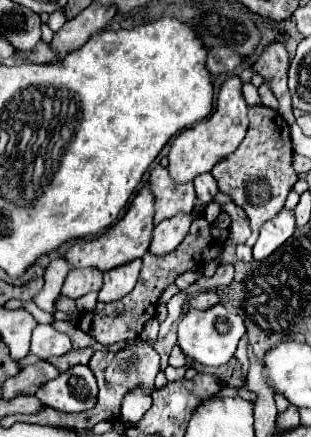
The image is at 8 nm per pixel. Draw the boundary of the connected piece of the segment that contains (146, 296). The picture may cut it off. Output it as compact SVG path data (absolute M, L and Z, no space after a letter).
M198 216L192 222L192 228L186 234L186 238L180 242L178 250L168 252L164 256L158 256L158 254L152 254L152 252L146 252L146 256L142 256L144 264L142 264L136 288L128 296L124 296L122 300L114 302L114 310L124 310L124 316L112 316L112 306L100 302L94 310L80 314L78 326L84 332L88 332L94 340L98 340L102 346L112 346L112 344L122 342L122 340L128 340L128 342L138 340L142 326L156 316L156 306L158 306L162 292L176 280L176 276L182 274L182 272L194 270L194 268L202 268L202 264L204 264L202 252L214 242L210 228L212 228L212 222L208 222L204 216Z

